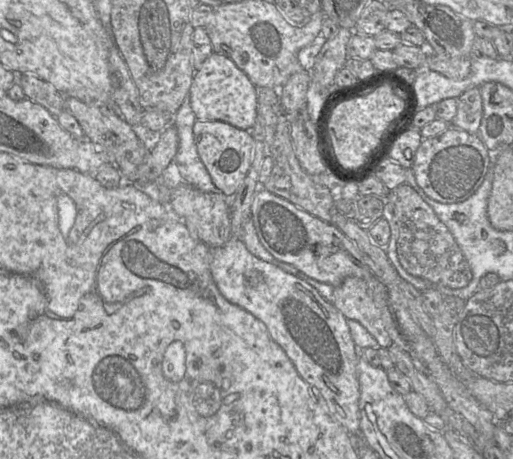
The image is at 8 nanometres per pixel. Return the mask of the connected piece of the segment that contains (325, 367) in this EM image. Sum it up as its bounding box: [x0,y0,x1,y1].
[211,114,360,434]

